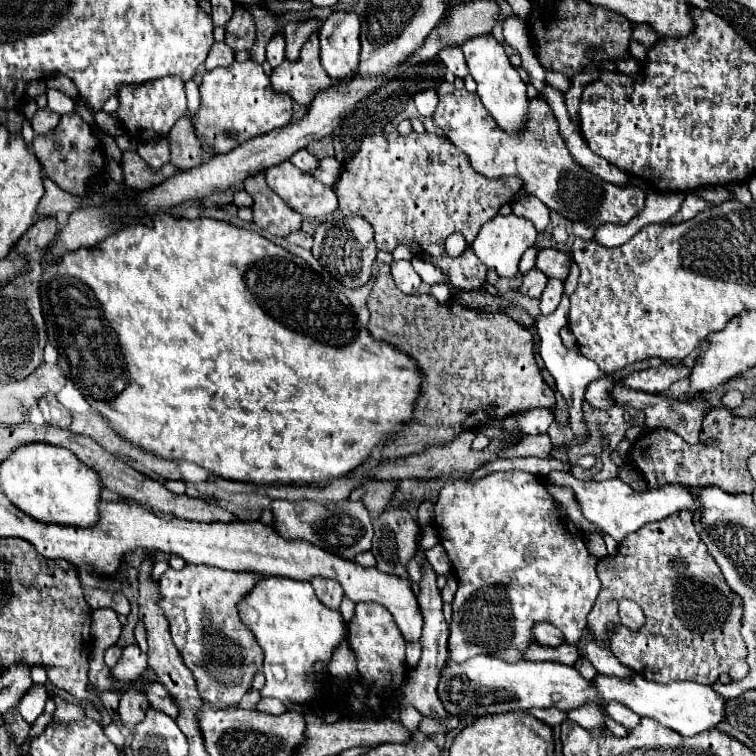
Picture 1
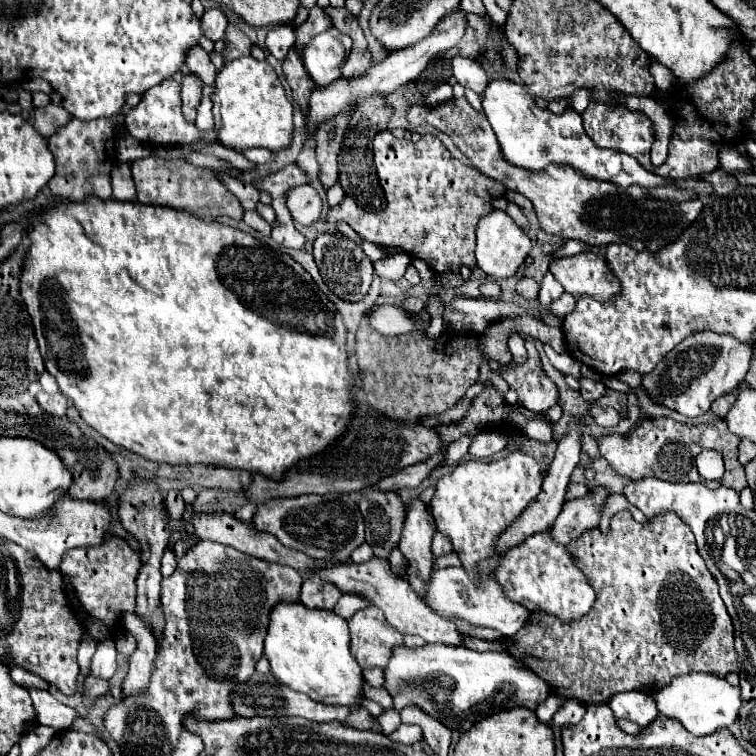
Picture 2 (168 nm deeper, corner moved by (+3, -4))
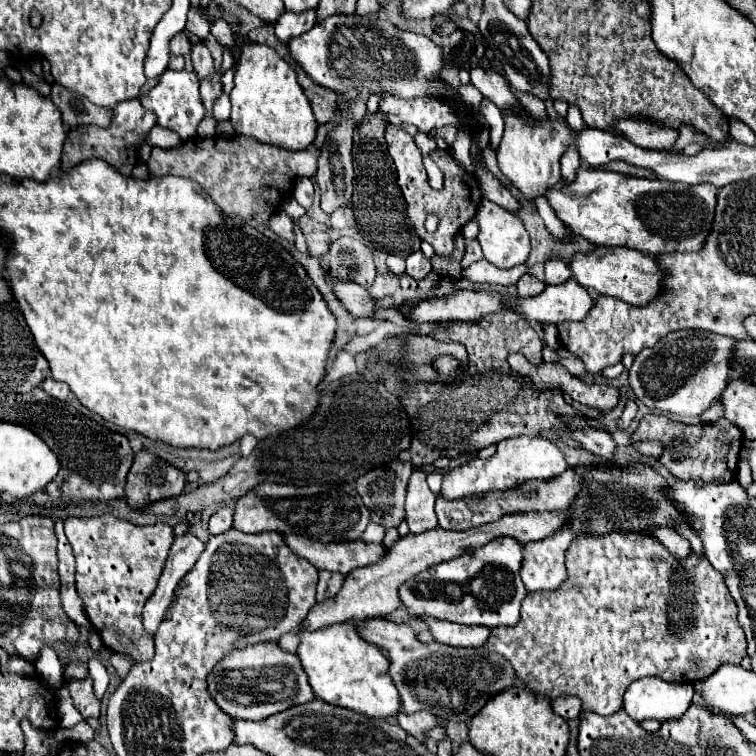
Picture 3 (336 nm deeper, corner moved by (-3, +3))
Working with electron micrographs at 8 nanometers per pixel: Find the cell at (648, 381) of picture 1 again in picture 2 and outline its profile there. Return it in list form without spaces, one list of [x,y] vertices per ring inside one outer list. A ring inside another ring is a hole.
[[[622,371],[622,373],[618,375],[618,379],[620,379],[622,383],[626,383],[628,387],[632,387],[632,389],[642,387],[642,375],[636,373],[636,371]]]

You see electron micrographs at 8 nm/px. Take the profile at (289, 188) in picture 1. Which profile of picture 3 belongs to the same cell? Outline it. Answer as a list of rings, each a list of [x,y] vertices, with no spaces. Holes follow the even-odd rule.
[[[300,178],[296,182],[294,196],[296,196],[296,202],[308,210],[312,206],[312,196],[314,196],[314,184],[312,184],[312,180],[310,178]]]

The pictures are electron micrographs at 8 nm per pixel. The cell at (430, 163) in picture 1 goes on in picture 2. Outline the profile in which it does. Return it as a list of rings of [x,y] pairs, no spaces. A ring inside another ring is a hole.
[[[388,129],[380,131],[374,141],[374,167],[378,173],[382,199],[374,201],[374,211],[364,207],[354,197],[346,197],[340,205],[330,207],[326,221],[346,221],[364,241],[380,247],[398,247],[414,259],[422,259],[436,275],[446,271],[458,273],[462,265],[476,269],[474,261],[474,231],[478,221],[494,211],[492,199],[506,193],[506,187],[488,179],[478,169],[454,159],[450,151],[434,135],[424,135],[418,143],[396,139]]]

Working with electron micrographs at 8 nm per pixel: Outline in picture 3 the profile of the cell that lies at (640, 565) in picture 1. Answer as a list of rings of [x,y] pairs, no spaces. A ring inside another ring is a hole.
[[[610,532],[602,538],[576,536],[566,550],[566,570],[568,570],[568,578],[560,588],[556,588],[554,592],[528,592],[528,596],[522,602],[520,622],[514,626],[492,628],[490,638],[486,642],[486,648],[490,652],[496,652],[496,654],[508,658],[516,676],[530,690],[534,690],[538,694],[544,694],[550,698],[562,696],[562,694],[572,694],[572,696],[578,696],[582,700],[582,712],[596,712],[602,716],[610,716],[622,708],[622,704],[624,704],[622,696],[624,696],[626,688],[638,678],[660,676],[662,680],[668,680],[668,682],[698,682],[698,680],[704,680],[710,674],[714,674],[718,670],[718,666],[722,666],[726,662],[740,664],[740,660],[746,656],[746,638],[744,638],[744,630],[736,618],[738,616],[736,602],[730,596],[730,590],[724,582],[724,576],[720,572],[716,572],[714,566],[706,558],[692,554],[686,562],[676,562],[670,556],[670,552],[664,548],[664,544],[660,544],[656,538],[640,536],[640,534]]]

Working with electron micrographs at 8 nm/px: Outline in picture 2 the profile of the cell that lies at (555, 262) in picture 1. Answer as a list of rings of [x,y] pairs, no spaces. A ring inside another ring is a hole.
[[[592,251],[578,253],[574,257],[552,259],[550,273],[574,297],[590,295],[600,301],[618,293],[618,279],[610,273],[610,269],[606,269],[604,257]]]

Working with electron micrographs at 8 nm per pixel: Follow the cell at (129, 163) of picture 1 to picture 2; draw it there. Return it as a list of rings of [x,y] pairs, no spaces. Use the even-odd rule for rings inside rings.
[[[156,157],[138,159],[132,163],[132,179],[136,183],[136,195],[140,203],[156,203],[156,205],[168,205],[174,209],[186,209],[200,217],[212,215],[212,217],[230,217],[234,221],[242,219],[242,205],[208,169],[196,167],[188,161],[174,159],[164,161]]]

